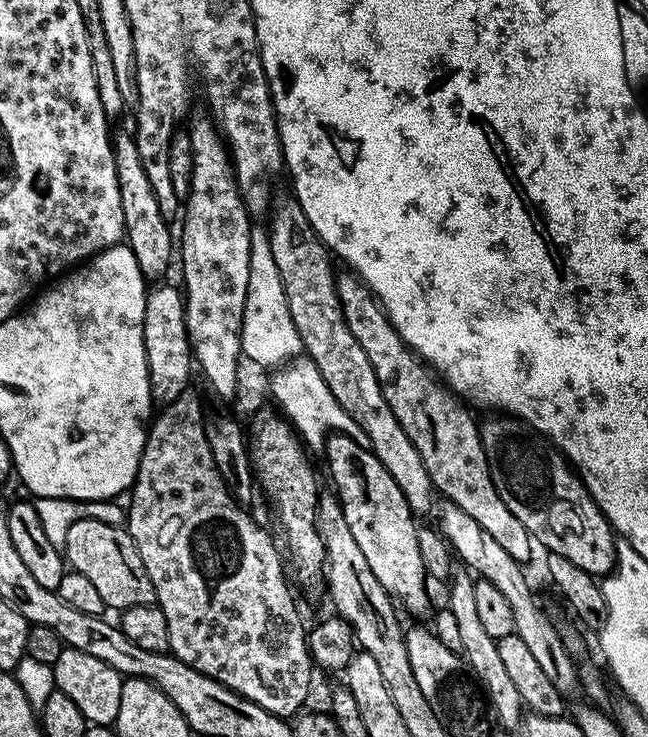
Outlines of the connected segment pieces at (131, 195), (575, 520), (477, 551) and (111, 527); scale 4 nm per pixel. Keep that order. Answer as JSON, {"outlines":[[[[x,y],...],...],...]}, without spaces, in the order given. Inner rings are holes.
{"outlines":[[[[131,131],[115,133],[112,153],[114,170],[118,174],[118,198],[122,198],[124,240],[134,258],[138,258],[138,266],[146,278],[167,277],[164,275],[167,274],[168,267],[174,264],[174,232],[168,229],[169,217],[162,214],[158,198],[154,195],[154,189],[150,187],[150,178],[146,178],[142,158],[138,158],[135,135]]],[[[497,415],[497,420],[488,420],[479,425],[480,441],[486,454],[486,462],[490,470],[490,478],[494,478],[494,486],[498,494],[502,494],[502,502],[510,509],[510,514],[526,526],[533,541],[544,550],[554,554],[562,554],[562,558],[570,558],[574,566],[582,566],[592,576],[603,578],[616,566],[616,542],[608,519],[602,510],[592,501],[592,495],[584,481],[574,471],[571,464],[561,453],[557,452],[540,433],[527,424],[507,415]]],[[[447,502],[441,503],[439,508],[439,527],[455,559],[475,573],[479,579],[488,580],[494,586],[498,586],[498,591],[506,598],[510,611],[514,614],[514,635],[522,638],[522,642],[526,642],[533,658],[542,665],[542,671],[549,676],[550,682],[554,682],[558,691],[565,694],[579,693],[580,676],[576,672],[577,663],[566,650],[561,631],[558,628],[556,630],[551,620],[540,609],[540,604],[536,601],[531,586],[528,585],[525,569],[517,560],[510,558],[510,554],[506,554],[506,550],[502,550],[498,542],[494,542],[494,537],[486,534],[486,530],[482,530],[482,526],[478,526],[478,522],[474,522],[474,518],[466,514],[466,510]]],[[[97,520],[74,522],[66,534],[62,555],[71,571],[86,574],[109,609],[123,610],[130,606],[156,604],[154,582],[150,582],[150,574],[146,574],[142,554],[138,554],[138,546],[132,540],[132,535],[123,527]]]]}

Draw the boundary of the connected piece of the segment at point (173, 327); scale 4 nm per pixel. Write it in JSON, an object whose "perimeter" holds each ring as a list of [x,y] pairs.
{"perimeter":[[[156,282],[147,289],[144,311],[144,345],[152,399],[163,406],[174,402],[183,392],[189,391],[188,379],[194,376],[194,357],[186,330],[184,294],[179,287],[168,282]]]}

